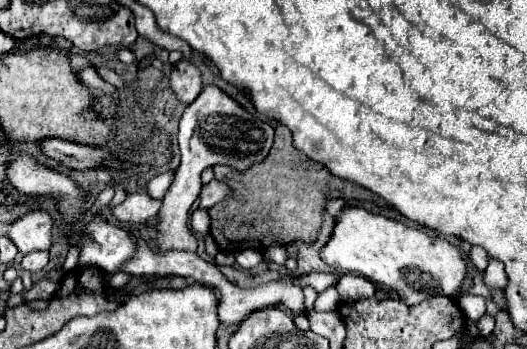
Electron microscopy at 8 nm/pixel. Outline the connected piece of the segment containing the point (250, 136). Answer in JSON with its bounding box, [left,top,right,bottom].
[158,84,272,252]

